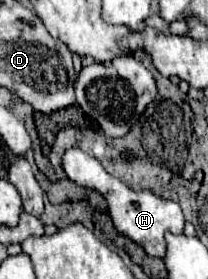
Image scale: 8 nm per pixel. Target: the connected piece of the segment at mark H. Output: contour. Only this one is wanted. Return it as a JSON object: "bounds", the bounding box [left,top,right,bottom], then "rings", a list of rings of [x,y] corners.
{"bounds":[62,147,184,257],"rings":[[[72,147],[66,151],[64,159],[62,159],[62,167],[66,171],[66,175],[80,187],[84,189],[94,189],[98,193],[104,195],[106,203],[108,203],[108,213],[112,217],[114,227],[118,229],[118,233],[122,233],[124,237],[132,239],[134,243],[138,243],[148,255],[152,257],[164,257],[166,255],[166,241],[164,235],[166,231],[180,235],[184,229],[184,215],[178,203],[162,199],[150,191],[132,191],[130,187],[126,187],[120,179],[112,177],[110,173],[104,171],[104,167],[100,165],[100,161],[84,151],[80,151],[78,147]]]}

